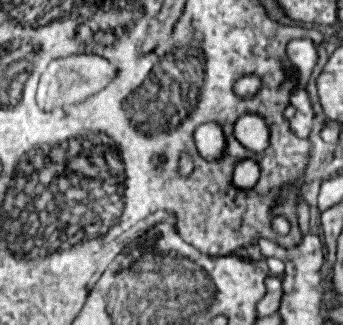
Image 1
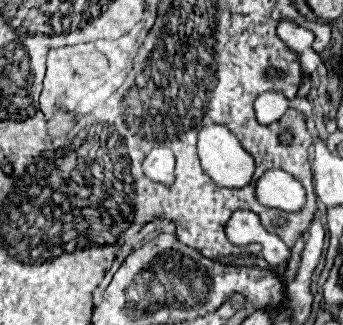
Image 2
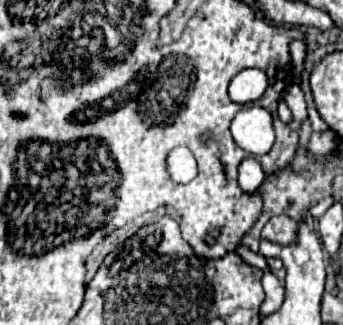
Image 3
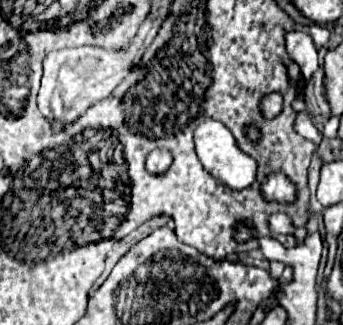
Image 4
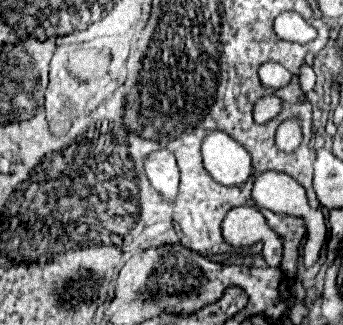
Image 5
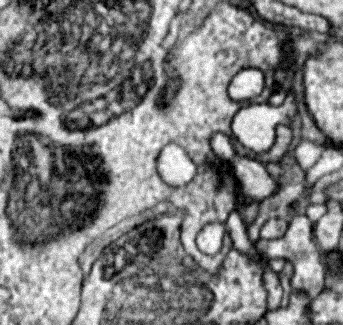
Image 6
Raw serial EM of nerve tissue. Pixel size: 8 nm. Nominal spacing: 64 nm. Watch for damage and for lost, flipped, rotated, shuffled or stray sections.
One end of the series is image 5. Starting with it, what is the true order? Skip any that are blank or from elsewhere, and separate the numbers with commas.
5, 2, 4, 1, 3, 6

